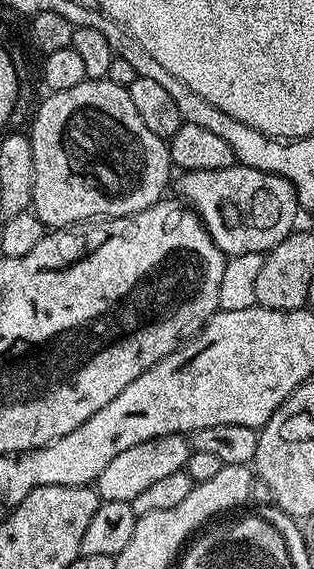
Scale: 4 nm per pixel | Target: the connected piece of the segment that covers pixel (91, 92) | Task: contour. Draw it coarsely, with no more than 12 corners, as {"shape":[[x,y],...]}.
{"shape":[[127,86],[51,91],[30,123],[45,227],[165,197],[168,142]]}

